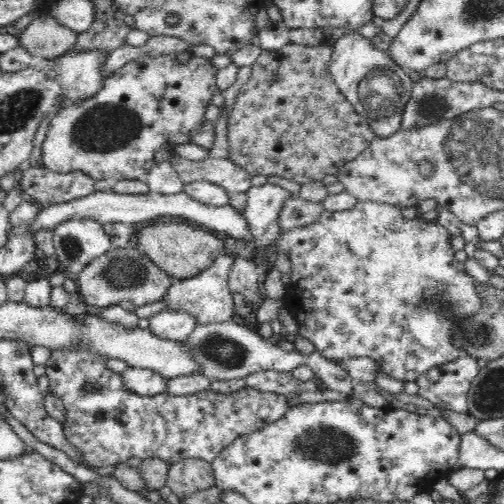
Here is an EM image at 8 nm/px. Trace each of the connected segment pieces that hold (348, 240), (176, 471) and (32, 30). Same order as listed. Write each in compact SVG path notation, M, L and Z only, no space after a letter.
M357 201L354 208L344 211L326 211L319 216L319 220L300 228L294 228L290 232L281 232L280 238L273 248L272 258L283 252L289 255L293 261L292 281L285 288L285 308L290 312L299 329L298 336L310 340L316 348L316 353L332 361L342 361L345 359L368 357L372 358L383 372L392 378L401 381L416 381L418 376L427 370L453 362L468 354L468 349L461 345L461 331L457 331L458 324L462 324L465 319L471 318L482 308L482 298L477 290L477 283L466 273L464 263L458 262L455 258L455 251L451 246L451 234L446 228L435 221L426 221L419 217L414 220L404 218L401 207L392 206L376 201Z
M186 458L180 462L171 463L170 468L168 468L168 476L165 485L169 486L172 489L172 493L182 502L196 492L207 490L210 486L214 486L215 482L216 477L214 477L211 462L198 458Z
M47 13L34 18L19 37L19 45L30 54L55 59L66 51L70 51L77 42L78 33L65 28Z

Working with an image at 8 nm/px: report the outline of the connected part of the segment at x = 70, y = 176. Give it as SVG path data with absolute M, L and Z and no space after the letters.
M30 167L22 173L20 188L42 206L67 203L93 192L95 180L74 170L60 174L46 167Z

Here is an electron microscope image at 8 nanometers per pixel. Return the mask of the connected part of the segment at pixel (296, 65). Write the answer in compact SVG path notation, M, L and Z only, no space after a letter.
M292 42L286 44L280 50L262 50L255 63L252 65L252 74L248 78L248 83L242 85L233 104L230 116L228 118L228 145L230 145L230 160L234 161L238 166L245 168L252 176L272 176L278 175L282 178L288 178L292 182L305 185L308 182L322 181L324 176L334 174L337 176L340 168L344 164L348 164L358 154L368 148L368 145L376 138L376 134L370 128L368 121L355 111L355 108L347 101L347 98L340 92L336 86L333 76L330 72L330 62L332 56L332 47L330 46L306 46L296 45Z

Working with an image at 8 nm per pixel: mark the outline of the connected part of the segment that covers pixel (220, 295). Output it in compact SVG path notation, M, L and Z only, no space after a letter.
M224 254L200 275L188 279L172 279L172 286L163 299L166 309L184 310L196 319L197 324L230 322L235 314L233 293L229 290L228 280L234 262L234 257Z

